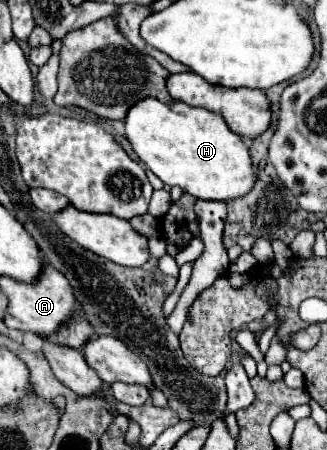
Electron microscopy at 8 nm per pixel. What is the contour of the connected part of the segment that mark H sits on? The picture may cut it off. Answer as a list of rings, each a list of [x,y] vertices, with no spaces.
[[[156,98],[138,100],[126,114],[126,138],[138,158],[164,184],[180,186],[200,200],[232,200],[254,186],[254,168],[246,144],[234,134],[222,116],[186,106],[184,102],[164,104]]]

